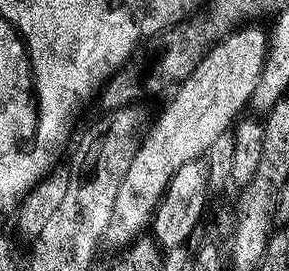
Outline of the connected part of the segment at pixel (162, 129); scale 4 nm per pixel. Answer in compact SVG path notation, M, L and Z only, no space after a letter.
M242 25L234 28L220 40L212 43L205 55L199 60L199 64L186 78L181 79L173 99L166 104L152 128L151 134L143 138L138 145L135 156L131 160L131 168L127 168L127 176L123 176L123 184L119 184L119 196L115 196L115 230L124 240L132 240L142 233L141 230L150 225L153 216L157 212L157 205L161 203L161 197L165 195L167 184L175 172L183 168L183 164L191 164L198 161L211 148L211 143L223 134L230 133L231 127L238 121L240 112L244 106L251 102L255 84L259 84L259 76L263 72L265 58L269 55L269 35L265 30L261 31L257 26Z

